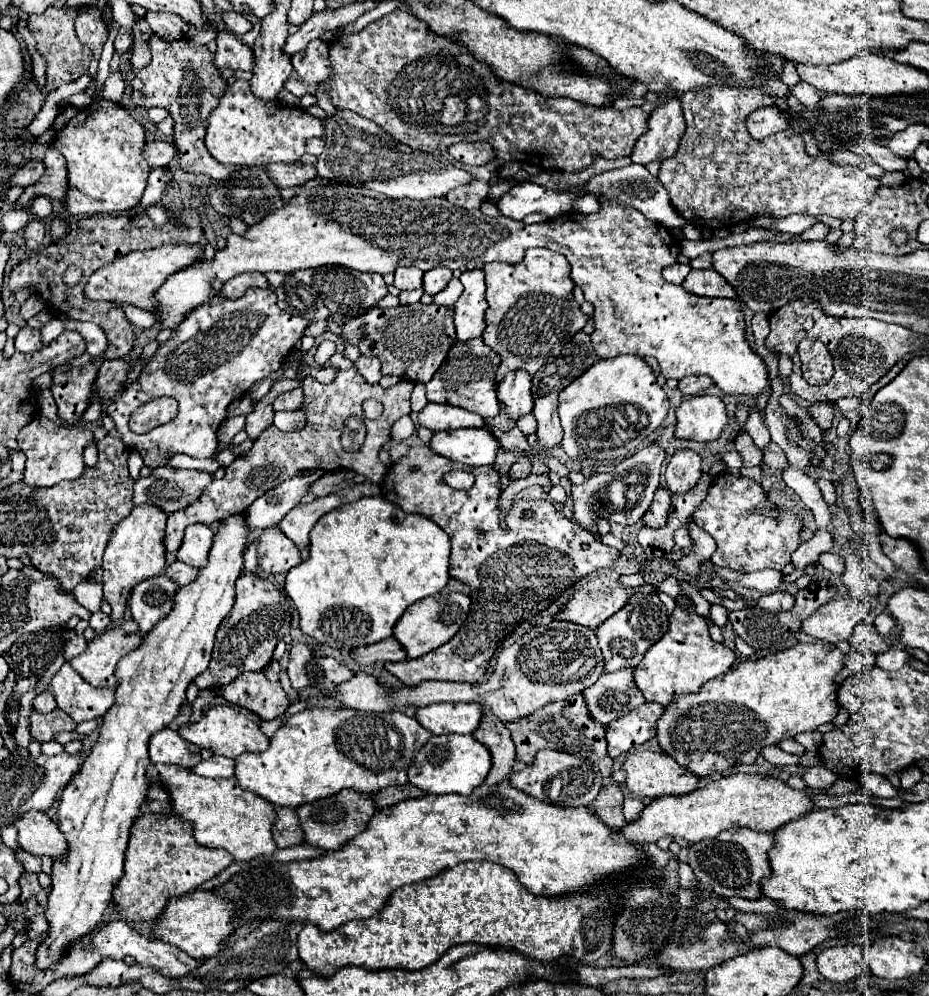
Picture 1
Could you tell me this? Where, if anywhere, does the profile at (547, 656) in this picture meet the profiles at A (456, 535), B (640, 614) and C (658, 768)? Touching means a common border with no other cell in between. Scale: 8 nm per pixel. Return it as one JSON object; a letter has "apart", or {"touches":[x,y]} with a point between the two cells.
{"A":{"touches":[443,680]},"B":{"touches":[600,651]},"C":"apart"}

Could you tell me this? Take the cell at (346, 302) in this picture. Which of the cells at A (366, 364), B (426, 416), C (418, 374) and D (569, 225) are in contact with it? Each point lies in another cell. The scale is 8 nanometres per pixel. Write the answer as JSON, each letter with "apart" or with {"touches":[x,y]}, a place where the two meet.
{"A":"apart","B":"apart","C":{"touches":[363,310]},"D":{"touches":[347,267]}}

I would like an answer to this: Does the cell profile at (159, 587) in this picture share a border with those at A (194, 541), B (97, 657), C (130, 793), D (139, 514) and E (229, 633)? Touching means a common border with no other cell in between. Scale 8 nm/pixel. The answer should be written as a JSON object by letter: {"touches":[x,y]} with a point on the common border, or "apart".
{"A":"apart","B":{"touches":[137,625]},"C":{"touches":[165,616]},"D":{"touches":[141,582]},"E":"apart"}

